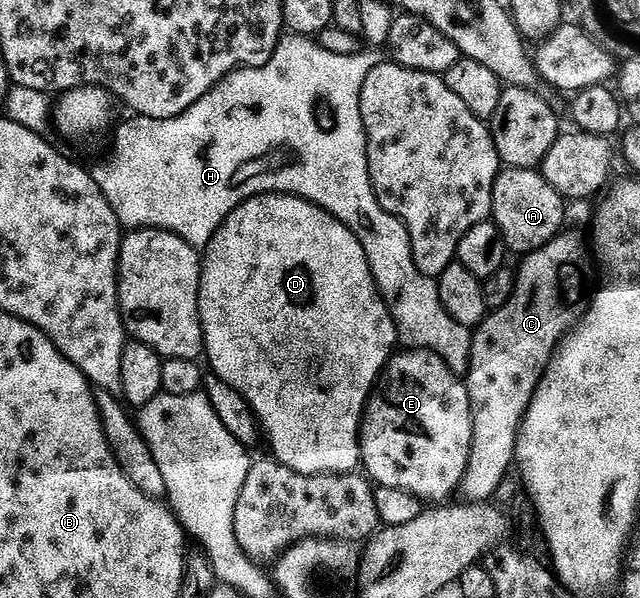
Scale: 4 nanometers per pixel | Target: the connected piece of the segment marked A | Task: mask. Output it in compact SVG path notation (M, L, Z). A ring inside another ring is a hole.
M533 169L501 170L492 187L492 221L501 244L507 249L527 255L559 236L564 219L563 196L545 182L541 172Z

